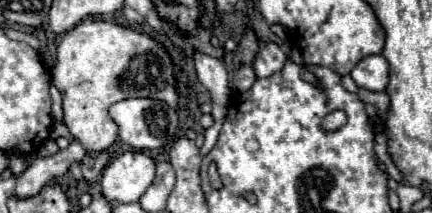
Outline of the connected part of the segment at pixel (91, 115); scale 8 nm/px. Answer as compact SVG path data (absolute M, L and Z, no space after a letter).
M94 18L82 20L58 44L52 82L62 92L64 124L88 152L104 152L118 140L118 126L108 114L112 104L126 98L154 98L178 110L180 102L174 62L156 38Z

